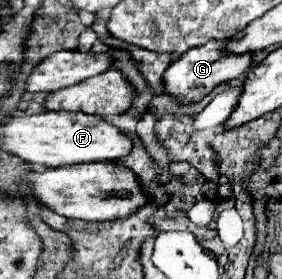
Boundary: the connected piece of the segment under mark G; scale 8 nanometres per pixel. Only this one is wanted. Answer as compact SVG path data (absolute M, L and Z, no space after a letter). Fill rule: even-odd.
M209 41L209 43L205 43L205 45L197 47L197 49L189 49L175 63L171 63L167 67L167 71L163 73L165 93L171 95L173 99L177 99L183 105L199 103L217 85L229 83L231 79L237 79L237 77L241 77L241 75L245 75L249 71L251 55L249 57L221 57L221 53L217 53L217 45L221 45L221 41Z

